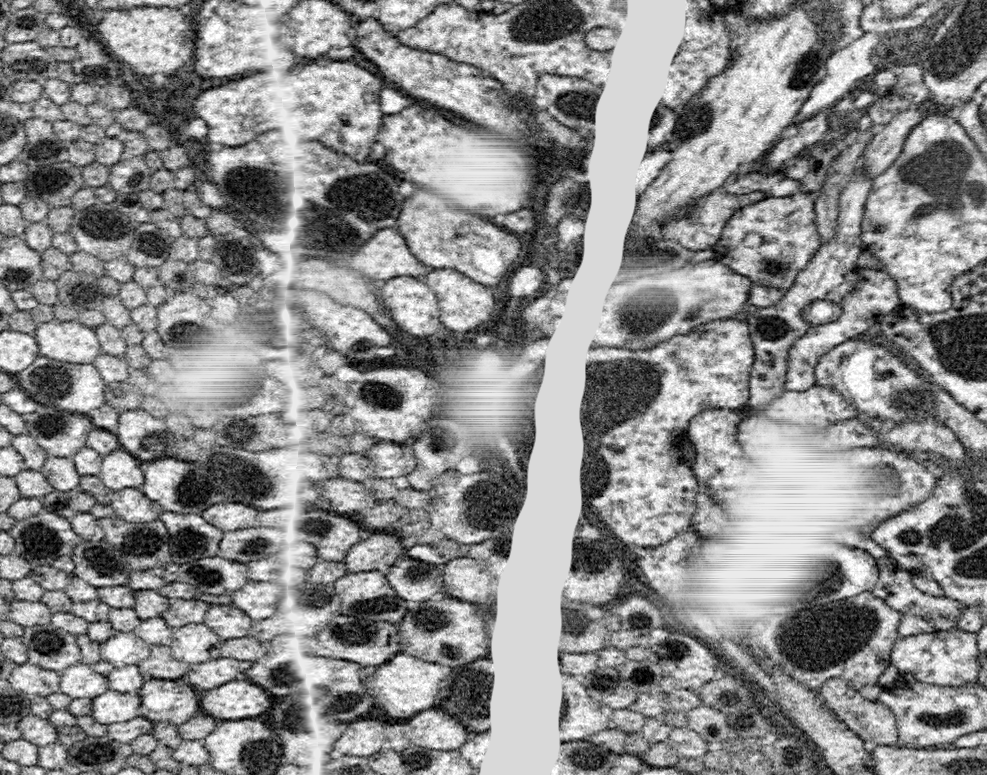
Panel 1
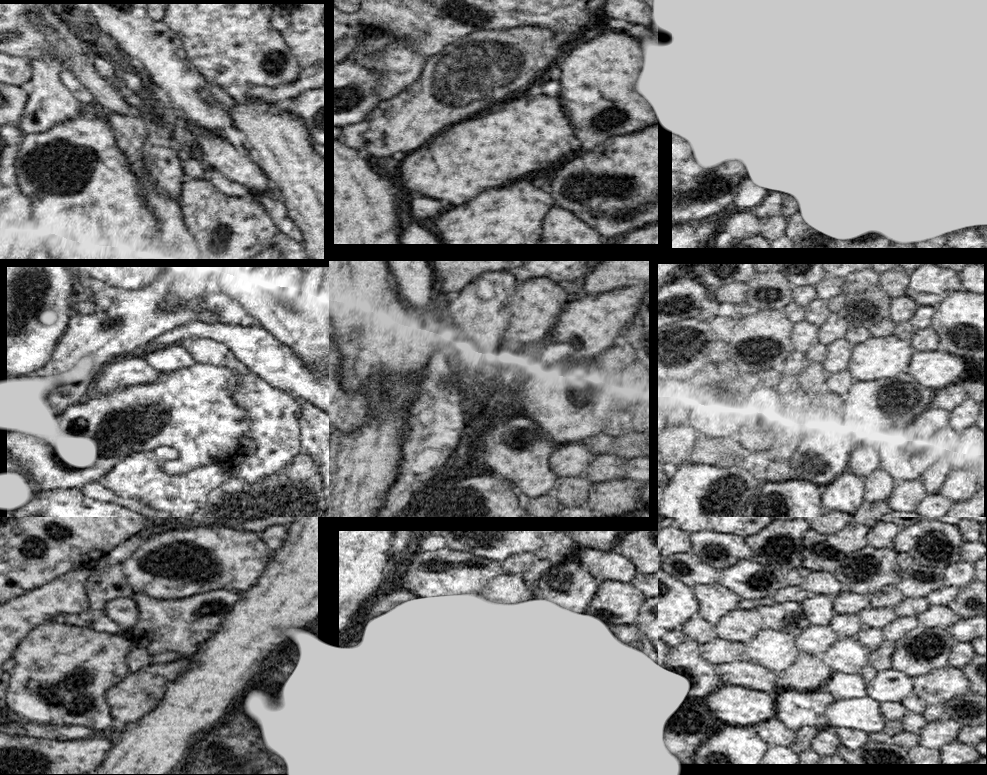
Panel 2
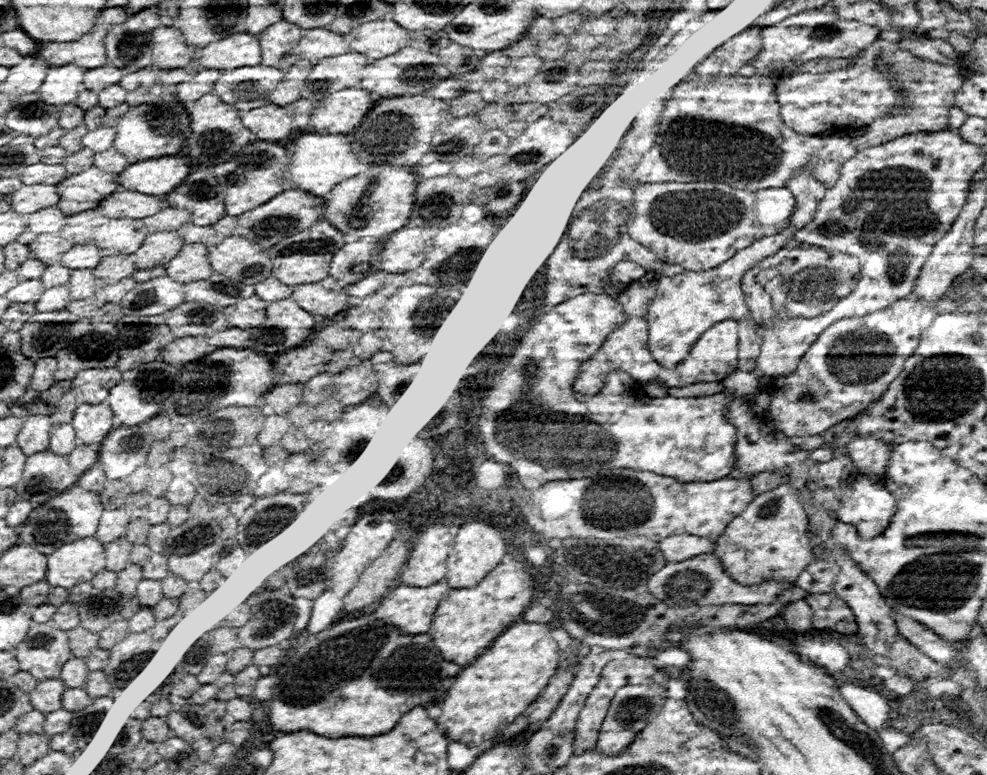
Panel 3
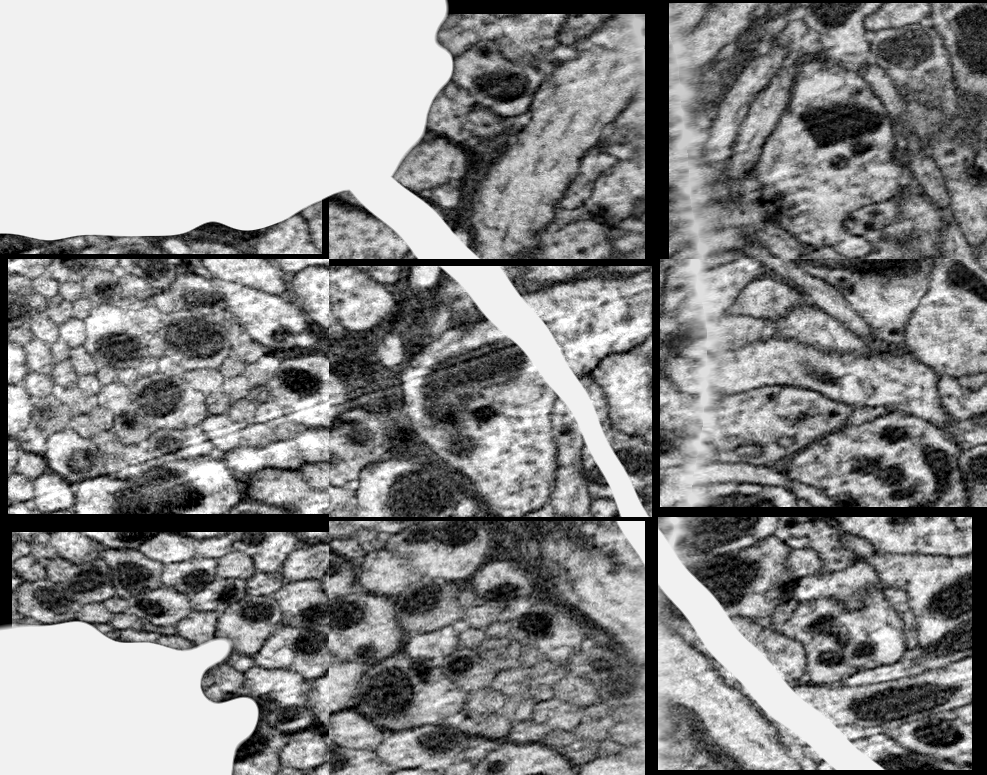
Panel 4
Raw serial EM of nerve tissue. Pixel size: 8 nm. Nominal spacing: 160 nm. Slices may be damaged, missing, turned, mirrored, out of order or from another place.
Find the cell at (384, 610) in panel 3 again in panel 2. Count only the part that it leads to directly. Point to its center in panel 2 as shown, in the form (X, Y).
(565, 237)

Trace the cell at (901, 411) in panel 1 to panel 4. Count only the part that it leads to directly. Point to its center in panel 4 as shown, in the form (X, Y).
(764, 298)

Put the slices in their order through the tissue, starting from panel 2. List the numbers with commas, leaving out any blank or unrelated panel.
2, 4, 1, 3

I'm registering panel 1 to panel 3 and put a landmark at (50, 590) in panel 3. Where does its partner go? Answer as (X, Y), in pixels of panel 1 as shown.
(37, 321)

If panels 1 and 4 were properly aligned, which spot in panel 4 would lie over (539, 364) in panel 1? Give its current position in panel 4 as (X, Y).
(441, 350)

